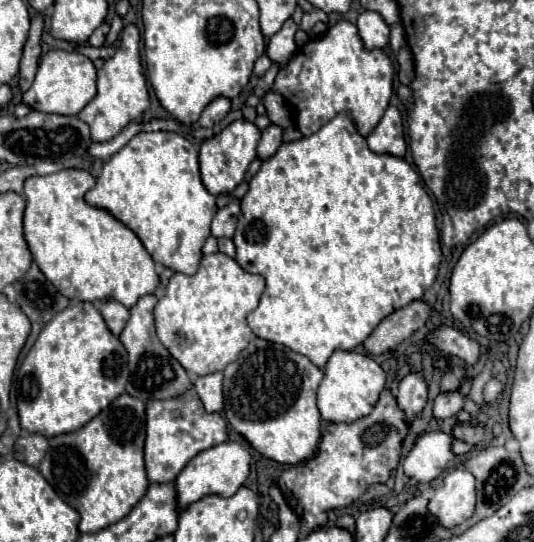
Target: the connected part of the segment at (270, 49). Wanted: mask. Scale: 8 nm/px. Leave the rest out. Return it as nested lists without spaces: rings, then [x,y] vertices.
[[[289,18],[283,28],[271,36],[269,46],[267,46],[267,56],[279,64],[279,68],[285,68],[289,64],[289,60],[293,58],[293,54],[297,52],[297,44],[295,44],[295,32],[297,32],[297,24],[293,18]]]

